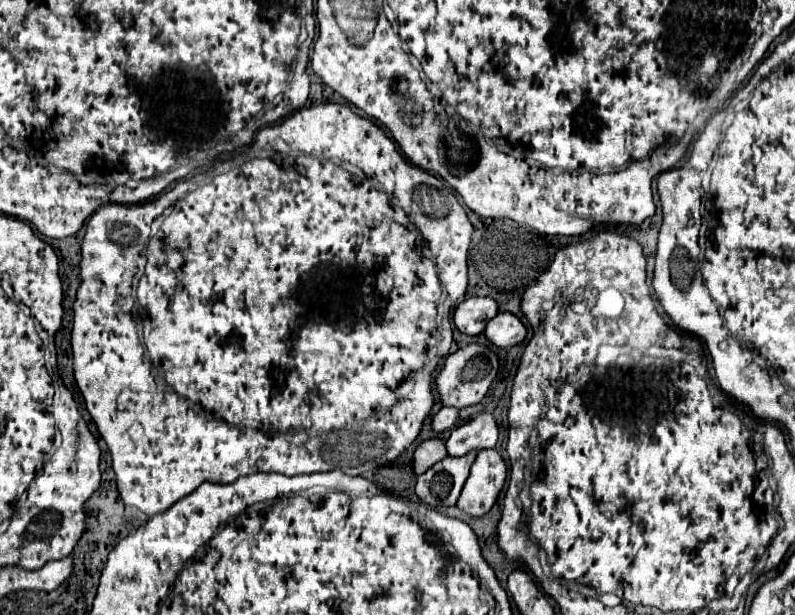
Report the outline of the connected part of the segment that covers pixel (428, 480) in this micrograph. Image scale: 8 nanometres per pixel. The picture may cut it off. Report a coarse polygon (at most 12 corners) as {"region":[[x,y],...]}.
{"region":[[476,453],[444,457],[416,479],[432,509],[456,505]]}

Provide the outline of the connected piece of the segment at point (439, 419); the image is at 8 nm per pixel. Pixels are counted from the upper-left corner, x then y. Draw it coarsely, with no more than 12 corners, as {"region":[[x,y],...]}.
{"region":[[440,409],[432,417],[432,431],[444,433],[458,423],[456,409]]}

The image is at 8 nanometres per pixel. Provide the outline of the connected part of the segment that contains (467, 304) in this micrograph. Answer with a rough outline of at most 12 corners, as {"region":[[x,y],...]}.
{"region":[[472,297],[454,311],[464,335],[480,335],[498,313],[490,297]]}

